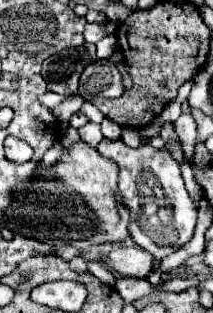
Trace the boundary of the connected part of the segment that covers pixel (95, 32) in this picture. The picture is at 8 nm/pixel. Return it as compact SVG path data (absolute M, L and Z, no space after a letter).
M90 22L86 24L86 30L84 30L84 38L86 42L98 42L106 36L106 24L100 24L100 22Z

